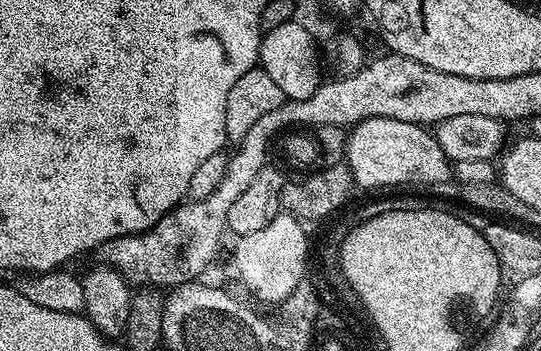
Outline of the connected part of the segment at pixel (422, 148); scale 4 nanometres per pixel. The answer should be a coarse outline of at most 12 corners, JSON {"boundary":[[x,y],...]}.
{"boundary":[[395,118],[352,125],[352,183],[443,183],[451,161],[428,127]]}

